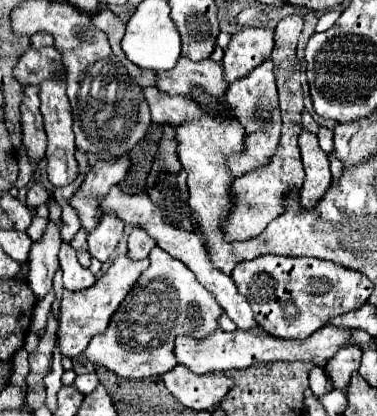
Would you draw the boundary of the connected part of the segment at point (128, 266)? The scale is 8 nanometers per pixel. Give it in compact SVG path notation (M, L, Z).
M127 253L119 255L111 267L107 269L107 273L89 289L85 291L67 291L63 289L61 293L61 315L59 315L59 331L57 331L57 341L61 347L61 353L67 357L77 357L79 353L85 351L85 347L89 345L89 341L97 335L103 333L109 325L111 315L117 311L117 307L121 305L121 301L127 297L127 293L133 289L133 285L137 285L137 277L141 277L141 273L149 267L149 259L141 259L141 261L133 261Z

